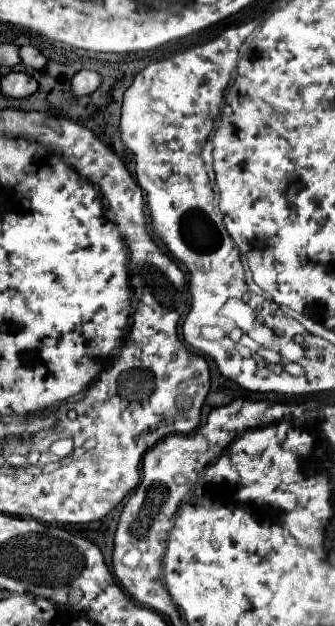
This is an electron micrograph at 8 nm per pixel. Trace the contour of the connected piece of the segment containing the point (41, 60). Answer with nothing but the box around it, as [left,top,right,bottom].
[19,46,45,68]

